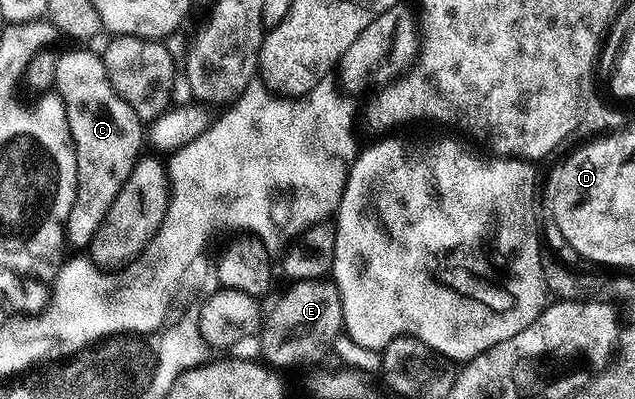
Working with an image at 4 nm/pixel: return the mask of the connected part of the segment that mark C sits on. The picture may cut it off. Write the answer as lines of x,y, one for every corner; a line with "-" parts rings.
86,49
59,52
54,89
68,115
78,172
76,199
66,220
66,240
73,248
74,245
78,248
75,250
82,251
92,243
108,207
112,207
128,175
132,175
132,167
144,148
144,122
120,95
116,95
97,52
89,53

